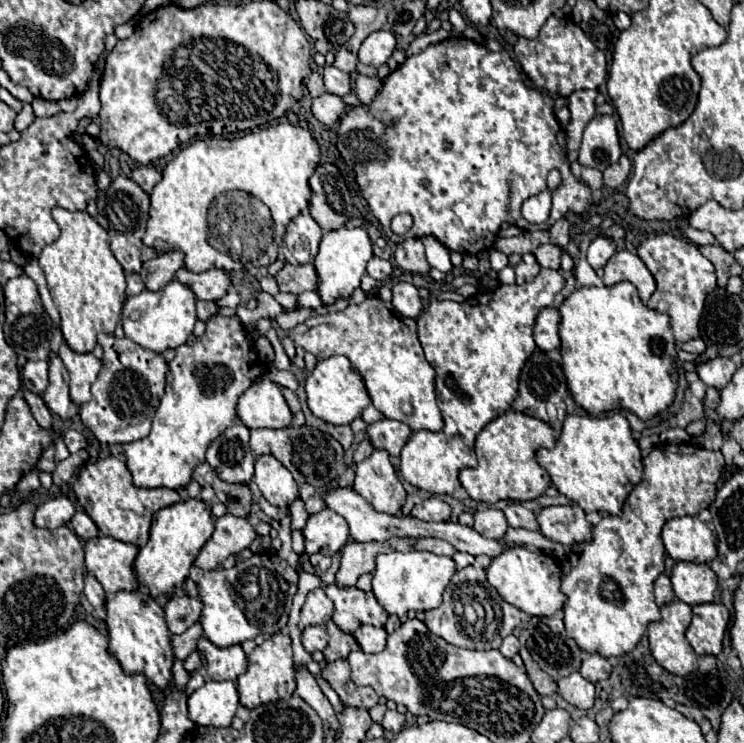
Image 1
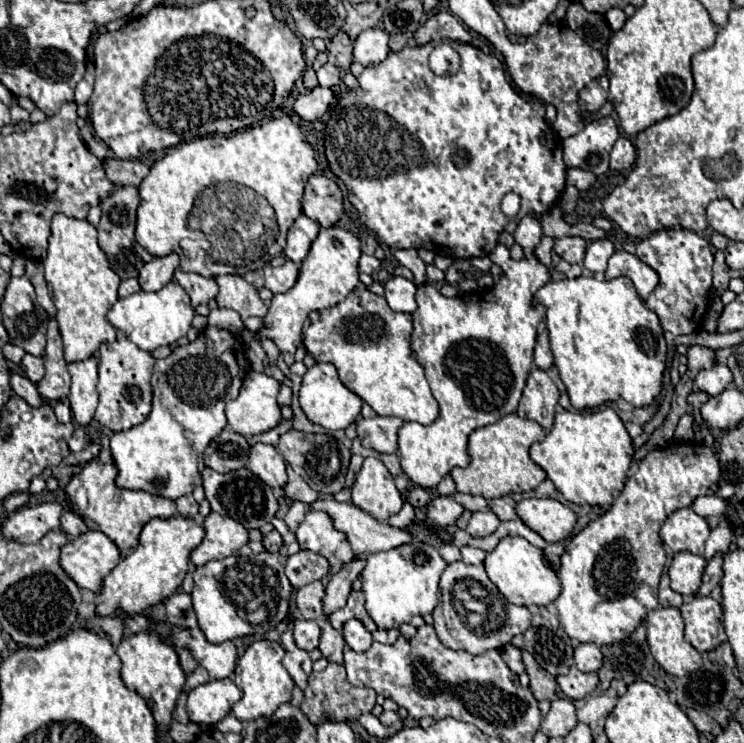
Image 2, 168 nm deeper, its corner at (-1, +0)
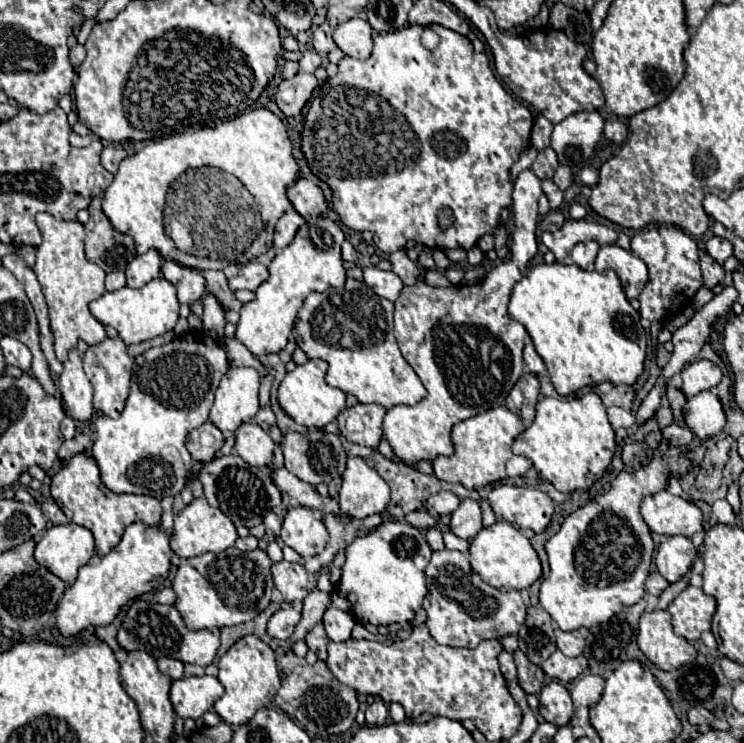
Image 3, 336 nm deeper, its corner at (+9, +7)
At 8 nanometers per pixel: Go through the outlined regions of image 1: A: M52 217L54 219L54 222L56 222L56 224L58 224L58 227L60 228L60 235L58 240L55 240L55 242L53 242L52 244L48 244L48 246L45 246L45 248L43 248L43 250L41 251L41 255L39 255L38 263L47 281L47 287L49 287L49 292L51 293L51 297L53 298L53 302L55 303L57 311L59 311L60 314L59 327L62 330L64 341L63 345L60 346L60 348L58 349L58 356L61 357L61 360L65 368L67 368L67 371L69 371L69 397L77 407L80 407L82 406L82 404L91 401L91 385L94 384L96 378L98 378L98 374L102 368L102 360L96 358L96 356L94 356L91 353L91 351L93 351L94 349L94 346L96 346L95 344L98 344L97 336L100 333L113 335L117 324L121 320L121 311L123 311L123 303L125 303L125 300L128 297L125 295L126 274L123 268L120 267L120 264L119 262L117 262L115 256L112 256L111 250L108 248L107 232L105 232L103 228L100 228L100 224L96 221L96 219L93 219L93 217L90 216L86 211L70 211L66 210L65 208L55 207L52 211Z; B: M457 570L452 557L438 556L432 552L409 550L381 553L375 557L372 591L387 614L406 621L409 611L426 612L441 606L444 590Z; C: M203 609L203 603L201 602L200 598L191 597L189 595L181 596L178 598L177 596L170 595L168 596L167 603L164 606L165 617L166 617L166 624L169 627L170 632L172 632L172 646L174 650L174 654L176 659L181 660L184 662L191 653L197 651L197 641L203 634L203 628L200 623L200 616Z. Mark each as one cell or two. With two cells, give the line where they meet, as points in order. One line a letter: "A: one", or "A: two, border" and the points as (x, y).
A: two, border (63, 341), (79, 353), (90, 353)
B: one
C: two, border (199, 621), (197, 620), (184, 631), (172, 635)

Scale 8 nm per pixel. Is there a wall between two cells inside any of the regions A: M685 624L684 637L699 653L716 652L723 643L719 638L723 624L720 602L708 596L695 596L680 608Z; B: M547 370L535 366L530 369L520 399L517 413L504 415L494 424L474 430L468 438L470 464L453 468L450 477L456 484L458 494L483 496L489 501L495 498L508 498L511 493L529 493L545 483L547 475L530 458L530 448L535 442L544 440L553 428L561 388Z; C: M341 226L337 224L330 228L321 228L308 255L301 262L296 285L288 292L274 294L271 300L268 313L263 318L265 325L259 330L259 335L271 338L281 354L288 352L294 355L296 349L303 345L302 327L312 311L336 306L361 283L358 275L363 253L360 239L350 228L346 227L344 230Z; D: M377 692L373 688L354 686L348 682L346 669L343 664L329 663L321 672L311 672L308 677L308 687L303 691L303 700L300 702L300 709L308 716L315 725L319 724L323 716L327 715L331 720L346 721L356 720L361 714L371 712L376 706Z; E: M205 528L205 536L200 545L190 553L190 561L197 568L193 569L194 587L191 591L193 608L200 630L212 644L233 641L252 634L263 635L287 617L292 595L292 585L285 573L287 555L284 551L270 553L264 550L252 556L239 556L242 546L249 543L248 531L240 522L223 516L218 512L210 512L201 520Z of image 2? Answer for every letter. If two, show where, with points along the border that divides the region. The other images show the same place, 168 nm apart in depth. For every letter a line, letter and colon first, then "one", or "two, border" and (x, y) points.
A: one
B: two, border (516, 414), (535, 420), (547, 432)
C: one
D: one
E: two, border (237, 554), (221, 559), (213, 559), (197, 567)

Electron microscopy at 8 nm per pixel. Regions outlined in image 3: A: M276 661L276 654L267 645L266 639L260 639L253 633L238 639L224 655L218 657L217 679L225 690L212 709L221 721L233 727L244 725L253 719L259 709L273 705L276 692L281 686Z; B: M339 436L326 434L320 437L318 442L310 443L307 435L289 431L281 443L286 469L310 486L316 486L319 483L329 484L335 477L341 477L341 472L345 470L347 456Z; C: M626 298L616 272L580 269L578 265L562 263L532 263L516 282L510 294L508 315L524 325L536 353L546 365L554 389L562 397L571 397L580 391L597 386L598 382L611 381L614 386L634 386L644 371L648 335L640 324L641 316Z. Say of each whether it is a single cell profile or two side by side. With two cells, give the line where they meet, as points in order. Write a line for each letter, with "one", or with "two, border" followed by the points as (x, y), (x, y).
A: one
B: one
C: one

